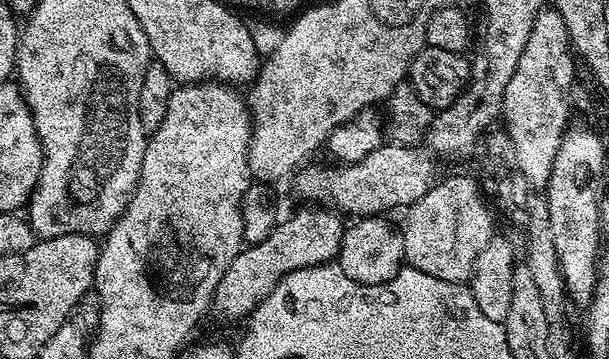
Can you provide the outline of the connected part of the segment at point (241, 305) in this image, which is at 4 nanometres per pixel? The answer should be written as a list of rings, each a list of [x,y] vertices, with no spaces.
[[[304,206],[288,221],[277,223],[276,227],[264,241],[241,247],[234,262],[222,274],[222,282],[218,282],[216,293],[212,296],[211,307],[216,308],[220,316],[228,320],[240,320],[251,316],[252,311],[278,286],[278,282],[286,274],[303,268],[313,268],[319,264],[331,264],[337,259],[332,252],[332,224],[320,224],[320,216],[324,216],[327,207]]]

